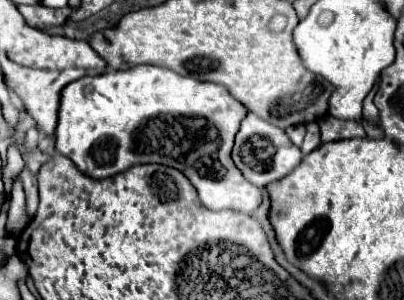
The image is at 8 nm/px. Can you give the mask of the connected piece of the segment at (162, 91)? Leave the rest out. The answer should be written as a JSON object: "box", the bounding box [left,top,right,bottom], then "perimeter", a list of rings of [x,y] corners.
{"box":[55,65,261,213],"perimeter":[[[139,65],[125,71],[107,69],[95,77],[81,77],[61,91],[55,149],[73,159],[81,173],[97,179],[115,177],[131,165],[163,163],[185,173],[185,177],[195,185],[203,207],[211,211],[233,209],[253,213],[261,201],[261,189],[251,185],[231,161],[233,137],[245,115],[247,109],[217,83],[203,83],[155,65]]]}

